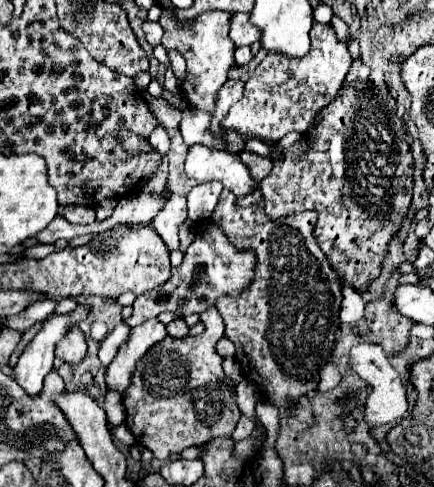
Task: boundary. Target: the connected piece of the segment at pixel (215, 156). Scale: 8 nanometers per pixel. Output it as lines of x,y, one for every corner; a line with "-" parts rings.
206,145
190,147
186,175
198,183
220,181
226,189
236,193
236,197
244,197
258,189
258,181
250,175
248,167
240,161
238,155
208,149

